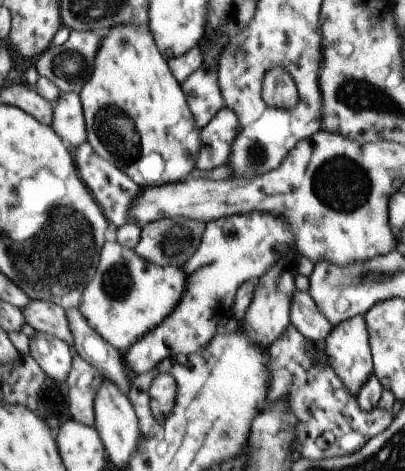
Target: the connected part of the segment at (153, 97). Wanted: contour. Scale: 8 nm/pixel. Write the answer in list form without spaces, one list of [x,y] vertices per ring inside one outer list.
[[[126,22],[125,24],[112,26],[107,34],[101,36],[97,50],[93,55],[91,74],[82,84],[78,95],[87,135],[85,141],[88,142],[88,145],[90,145],[100,159],[106,160],[108,163],[114,165],[116,169],[119,169],[124,175],[128,176],[128,179],[131,179],[140,188],[144,186],[158,187],[165,183],[174,183],[189,177],[191,169],[195,167],[196,154],[199,148],[199,130],[194,125],[180,84],[175,80],[172,73],[170,73],[167,61],[160,55],[146,26],[138,27],[132,24],[132,22]]]

